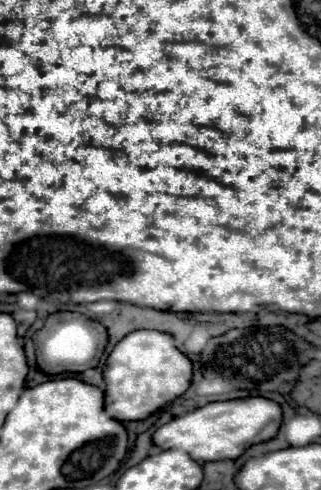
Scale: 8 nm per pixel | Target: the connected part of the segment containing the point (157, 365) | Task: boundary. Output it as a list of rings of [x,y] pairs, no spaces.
[[[137,330],[127,334],[111,352],[107,358],[105,370],[105,412],[111,418],[117,418],[121,422],[131,422],[131,420],[145,420],[153,412],[169,406],[175,398],[183,396],[187,388],[191,386],[193,380],[193,362],[183,354],[183,350],[175,344],[175,338],[165,332],[155,332],[155,330]]]

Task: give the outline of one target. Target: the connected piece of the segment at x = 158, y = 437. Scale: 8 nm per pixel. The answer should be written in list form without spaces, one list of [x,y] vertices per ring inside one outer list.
[[[249,396],[225,402],[211,402],[185,416],[173,418],[153,434],[153,442],[163,450],[183,450],[197,462],[235,460],[255,444],[277,436],[283,422],[283,410],[277,402],[263,396]]]

